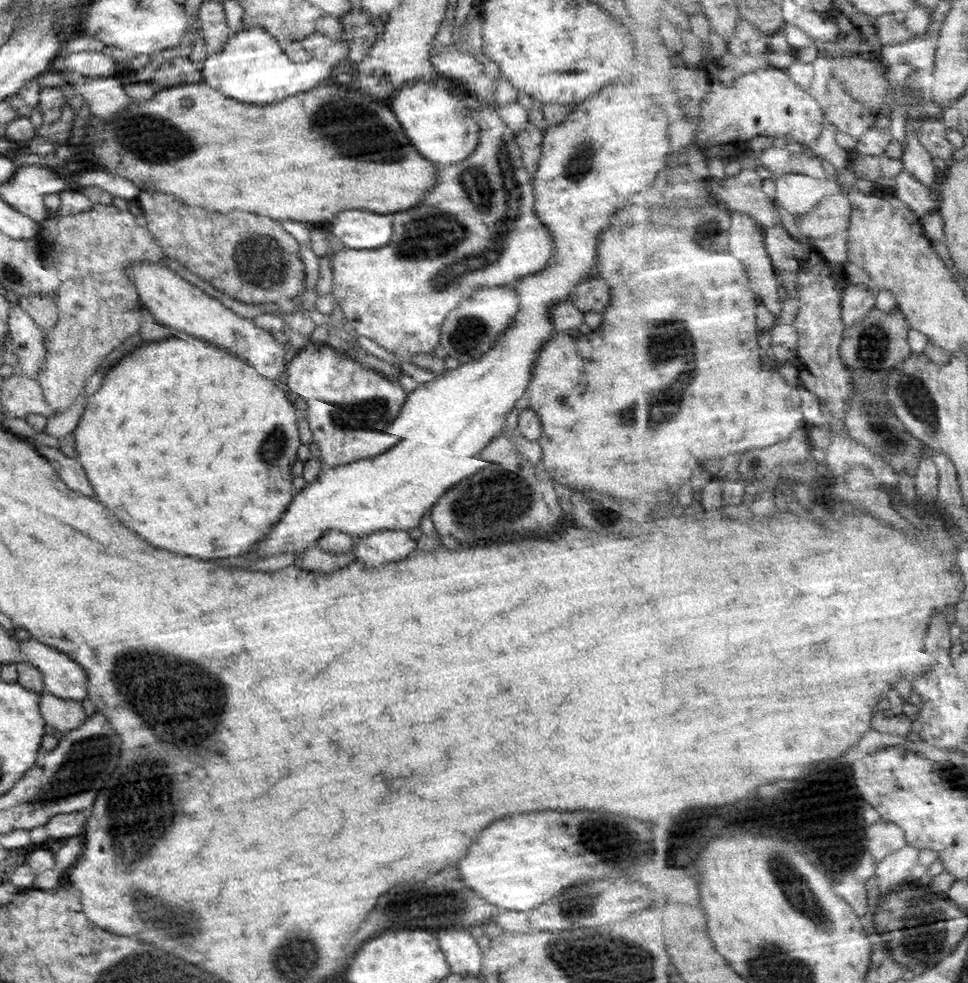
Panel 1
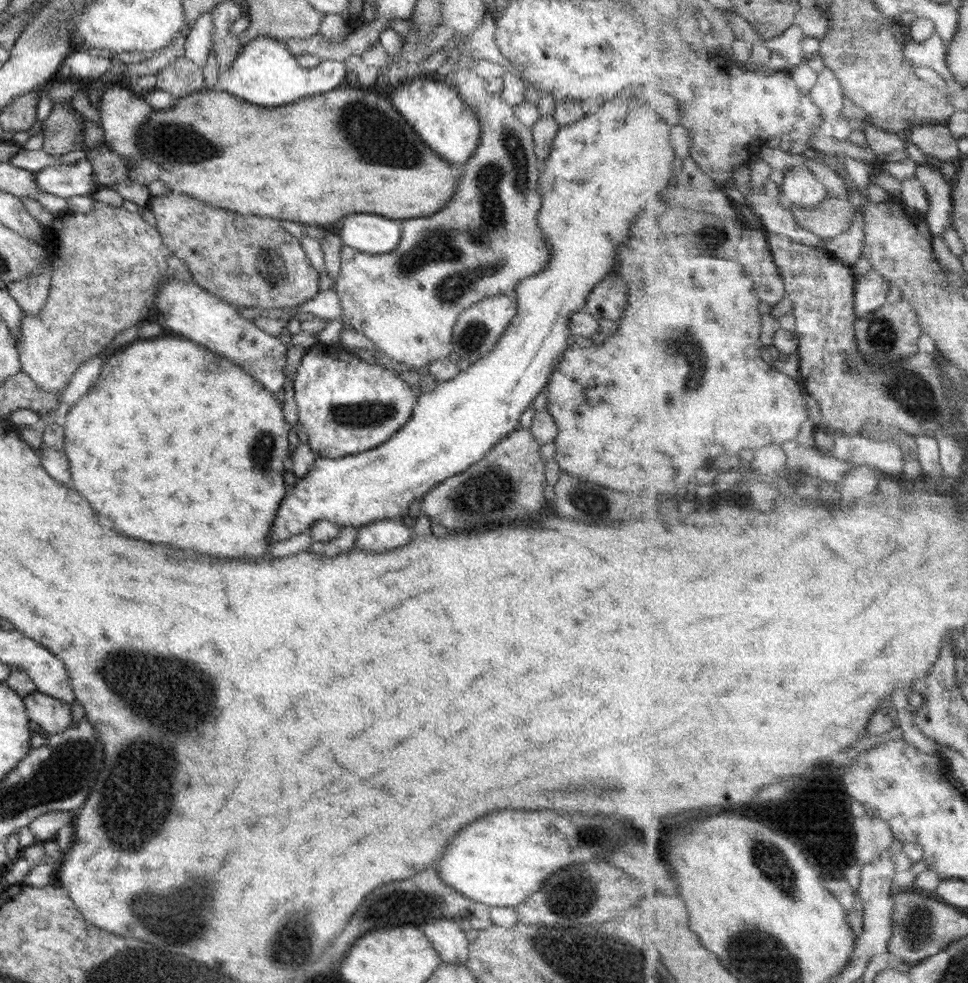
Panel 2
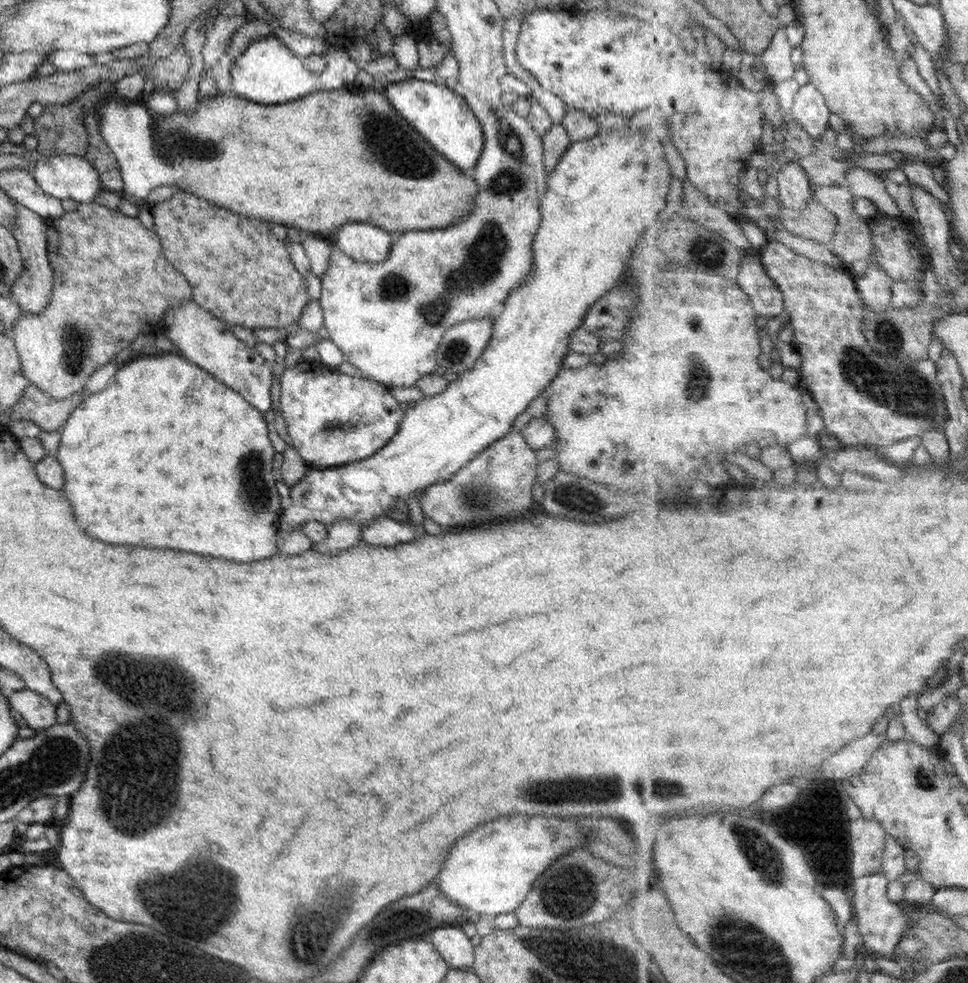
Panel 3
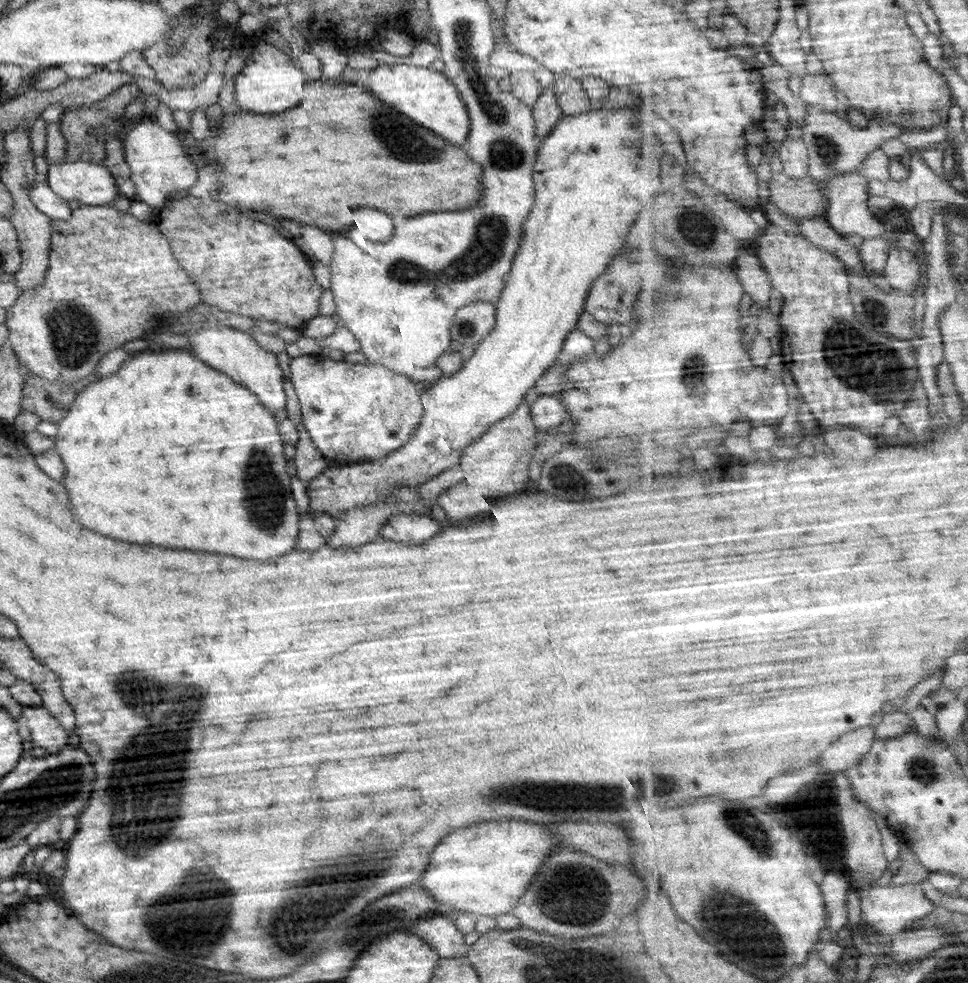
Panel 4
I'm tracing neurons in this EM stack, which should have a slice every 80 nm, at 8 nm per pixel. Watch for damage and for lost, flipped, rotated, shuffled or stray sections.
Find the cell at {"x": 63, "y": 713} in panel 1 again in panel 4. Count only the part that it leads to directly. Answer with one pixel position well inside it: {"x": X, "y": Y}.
{"x": 45, "y": 731}

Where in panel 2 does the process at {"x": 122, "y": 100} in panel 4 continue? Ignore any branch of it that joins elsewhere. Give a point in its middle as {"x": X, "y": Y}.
{"x": 63, "y": 133}

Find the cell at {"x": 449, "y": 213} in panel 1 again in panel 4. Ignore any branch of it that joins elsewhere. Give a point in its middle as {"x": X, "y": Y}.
{"x": 400, "y": 296}

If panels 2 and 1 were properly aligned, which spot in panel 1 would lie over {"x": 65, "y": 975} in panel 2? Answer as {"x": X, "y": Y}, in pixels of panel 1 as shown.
{"x": 74, "y": 979}

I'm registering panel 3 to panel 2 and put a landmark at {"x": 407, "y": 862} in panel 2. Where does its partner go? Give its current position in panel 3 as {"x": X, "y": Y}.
{"x": 419, "y": 875}

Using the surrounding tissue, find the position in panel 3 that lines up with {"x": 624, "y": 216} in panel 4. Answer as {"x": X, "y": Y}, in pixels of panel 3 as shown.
{"x": 628, "y": 240}

